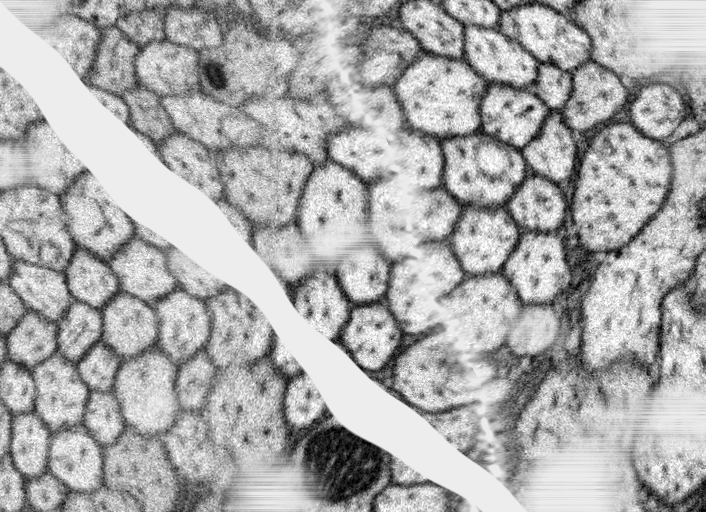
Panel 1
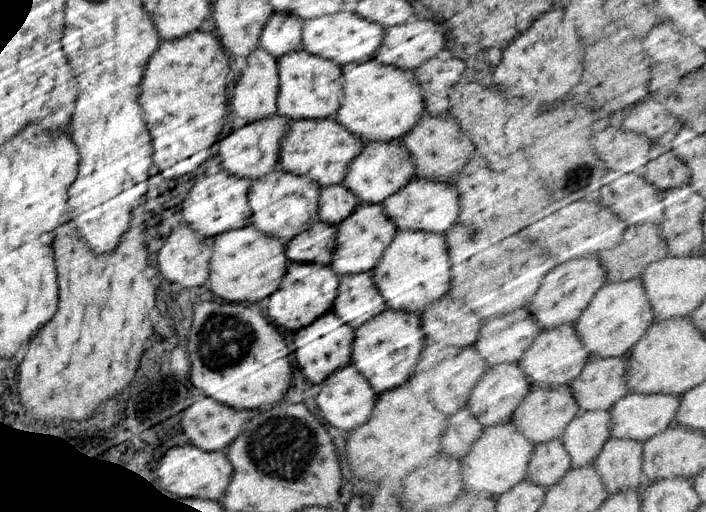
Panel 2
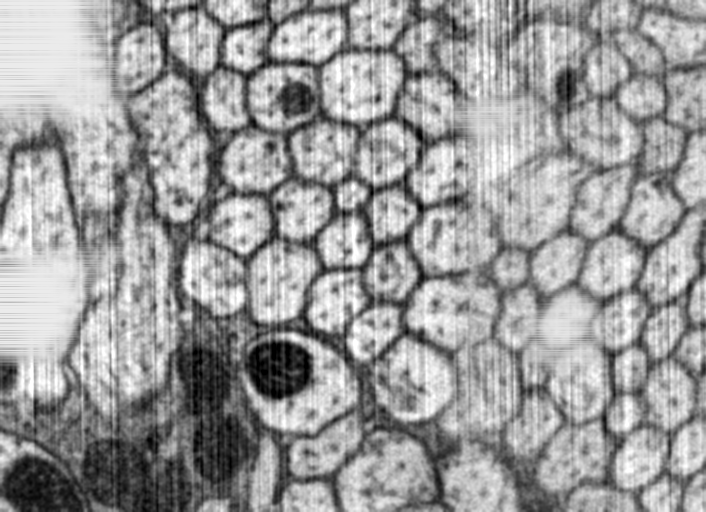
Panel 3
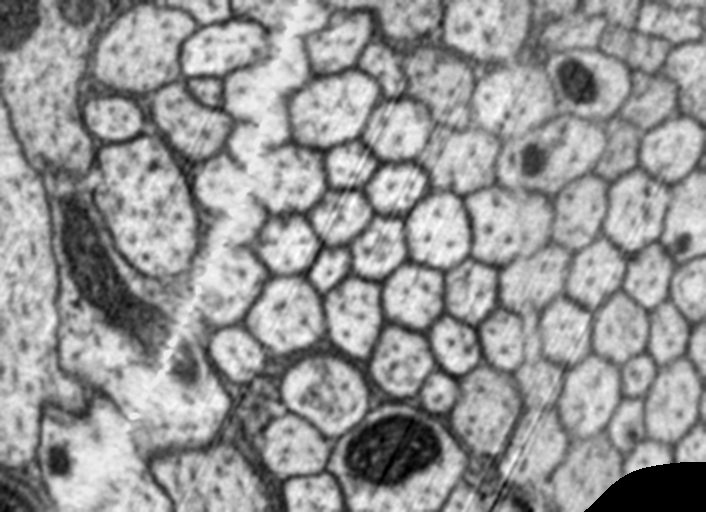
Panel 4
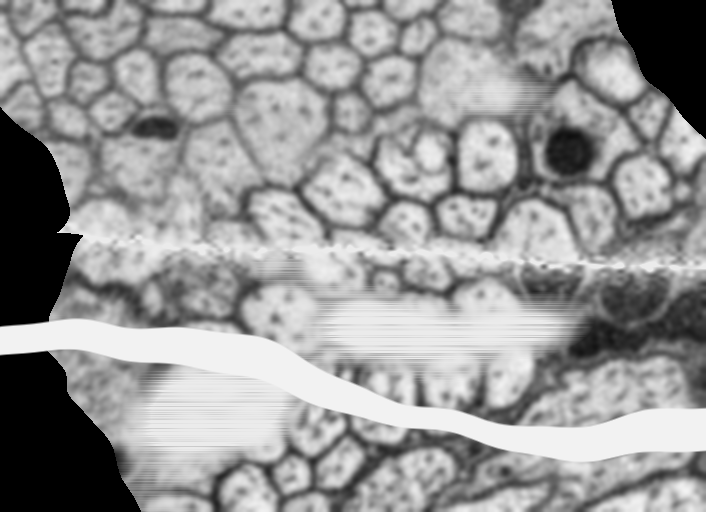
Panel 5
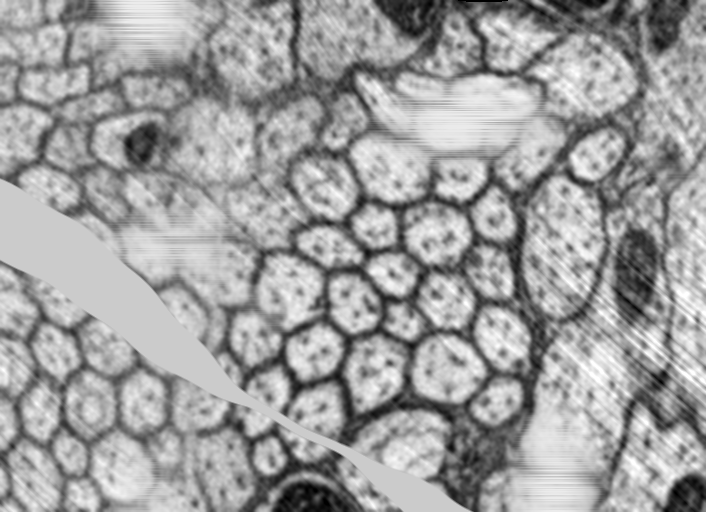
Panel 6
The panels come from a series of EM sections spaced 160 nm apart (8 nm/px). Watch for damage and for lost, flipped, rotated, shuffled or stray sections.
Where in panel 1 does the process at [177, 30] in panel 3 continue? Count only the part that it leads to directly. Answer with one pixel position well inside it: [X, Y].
[598, 91]

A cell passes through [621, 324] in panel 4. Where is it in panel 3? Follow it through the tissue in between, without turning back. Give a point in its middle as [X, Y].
[622, 321]

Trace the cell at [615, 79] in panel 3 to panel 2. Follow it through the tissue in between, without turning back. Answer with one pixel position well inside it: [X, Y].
[625, 151]

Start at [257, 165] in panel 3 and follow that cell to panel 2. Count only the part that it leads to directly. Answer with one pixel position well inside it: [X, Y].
[247, 153]

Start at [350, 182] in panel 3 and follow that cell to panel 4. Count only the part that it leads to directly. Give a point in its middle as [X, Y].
[341, 216]

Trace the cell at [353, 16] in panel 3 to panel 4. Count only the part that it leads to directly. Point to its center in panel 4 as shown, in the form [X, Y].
[333, 51]

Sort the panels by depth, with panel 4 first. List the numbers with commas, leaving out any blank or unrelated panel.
4, 6, 1, 2, 5, 3

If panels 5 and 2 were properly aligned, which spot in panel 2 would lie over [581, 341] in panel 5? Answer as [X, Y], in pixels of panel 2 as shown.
[168, 318]

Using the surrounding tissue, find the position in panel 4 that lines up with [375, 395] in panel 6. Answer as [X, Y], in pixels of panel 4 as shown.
[357, 325]

